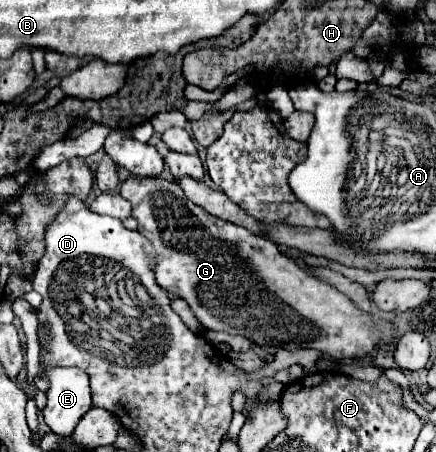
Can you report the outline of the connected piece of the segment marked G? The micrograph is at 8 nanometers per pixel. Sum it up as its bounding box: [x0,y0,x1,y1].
[121,178,399,360]

